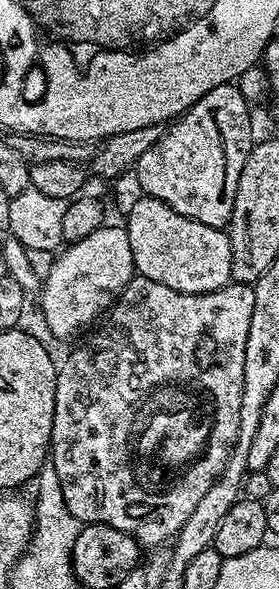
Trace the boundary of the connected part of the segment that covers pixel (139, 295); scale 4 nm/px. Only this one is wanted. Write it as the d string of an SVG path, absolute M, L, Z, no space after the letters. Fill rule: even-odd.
M136 275L98 322L95 328L99 329L92 328L82 338L83 346L76 353L69 354L64 365L62 362L58 366L49 464L57 471L57 479L61 479L65 507L69 507L79 522L108 525L117 531L125 531L125 535L132 537L141 547L166 546L179 534L181 527L185 527L185 519L193 515L205 491L213 487L229 459L232 447L237 443L237 423L241 423L239 412L245 375L245 343L249 339L249 319L253 319L254 298L255 291L250 284L228 283L208 293L182 293L173 291L173 287L165 287L165 283L153 283L153 279Z

